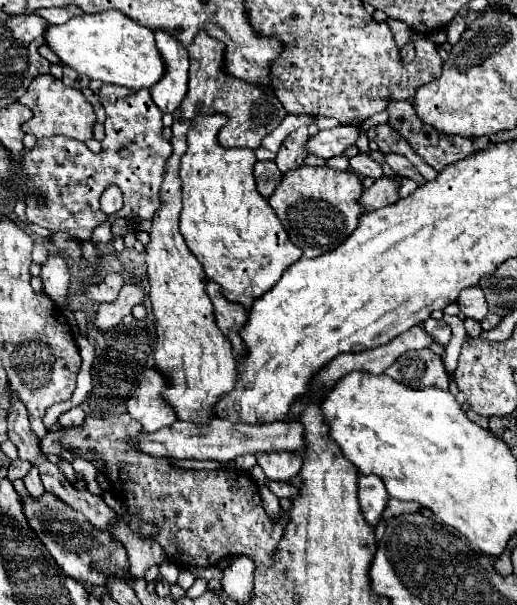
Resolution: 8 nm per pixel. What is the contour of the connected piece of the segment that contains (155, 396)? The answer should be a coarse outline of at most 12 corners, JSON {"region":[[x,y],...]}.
{"region":[[146,369],[126,411],[146,433],[170,427],[174,409],[160,393],[164,377]]}

